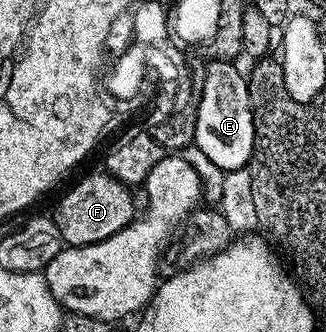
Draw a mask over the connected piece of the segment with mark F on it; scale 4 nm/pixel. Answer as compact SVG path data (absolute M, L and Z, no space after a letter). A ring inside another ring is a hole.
M98 172L81 178L55 205L53 220L57 231L61 231L64 246L101 243L136 220L137 209L135 213L132 190L107 172Z

